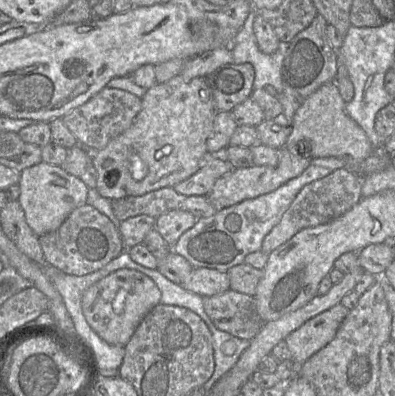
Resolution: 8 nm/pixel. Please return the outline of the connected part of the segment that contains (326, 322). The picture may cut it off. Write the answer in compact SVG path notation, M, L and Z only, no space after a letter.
M339 303L291 332L284 341L292 354L292 360L304 363L325 347L335 337L349 311Z

